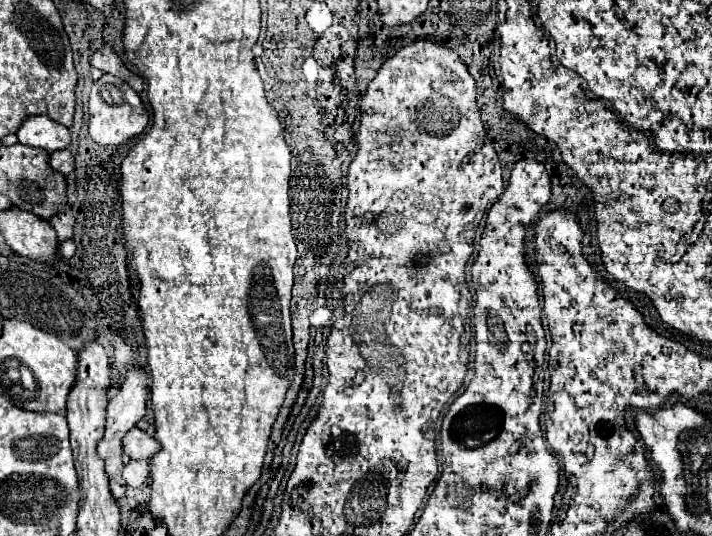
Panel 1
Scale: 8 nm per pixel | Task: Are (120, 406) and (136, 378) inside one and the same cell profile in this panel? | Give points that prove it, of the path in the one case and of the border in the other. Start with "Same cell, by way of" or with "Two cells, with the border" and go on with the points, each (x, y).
Same cell, by way of (128, 392)

